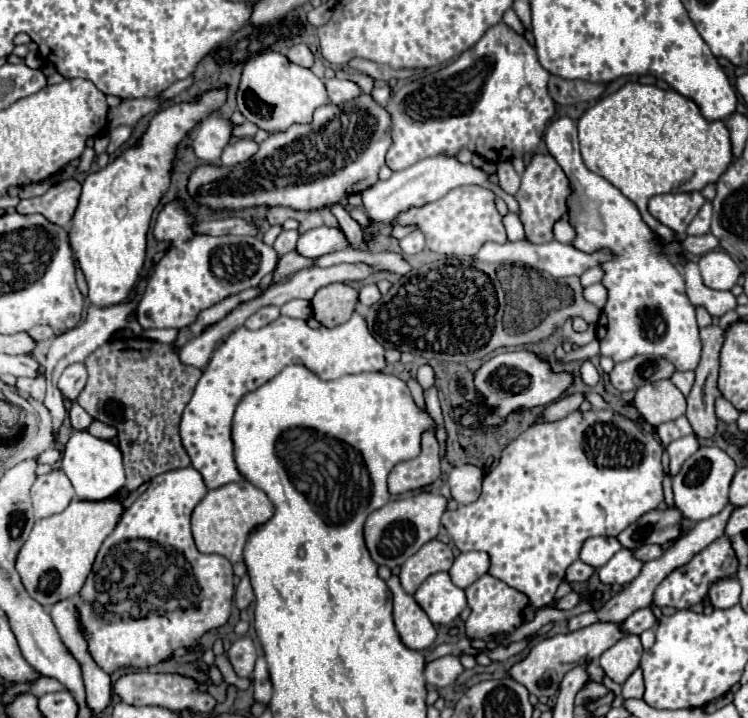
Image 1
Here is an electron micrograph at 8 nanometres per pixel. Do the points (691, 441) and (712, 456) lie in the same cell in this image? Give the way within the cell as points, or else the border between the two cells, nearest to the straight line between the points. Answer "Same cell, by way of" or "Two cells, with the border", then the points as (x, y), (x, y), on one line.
Two cells, with the border (672, 476), (680, 472), (684, 461), (696, 453), (701, 446)

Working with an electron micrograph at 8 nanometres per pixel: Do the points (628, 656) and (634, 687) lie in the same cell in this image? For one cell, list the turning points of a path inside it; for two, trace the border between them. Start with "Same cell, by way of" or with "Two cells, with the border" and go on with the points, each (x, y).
Two cells, with the border (622, 685), (626, 682), (626, 679), (628, 679), (628, 677), (630, 677), (630, 675), (632, 675), (632, 673), (639, 666), (641, 666)

